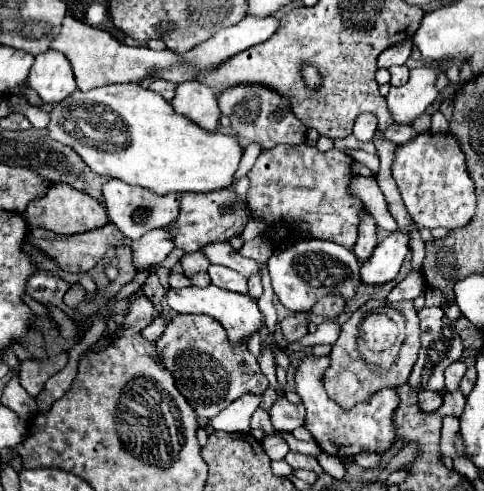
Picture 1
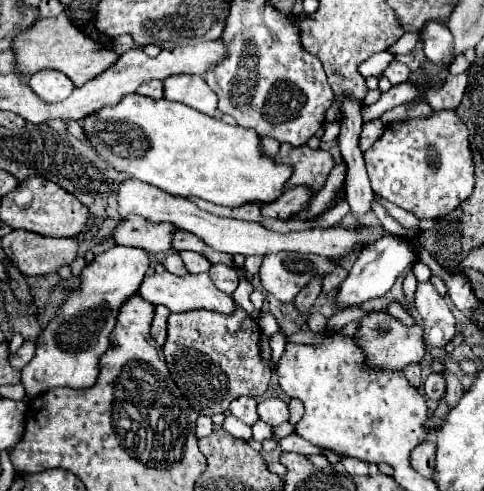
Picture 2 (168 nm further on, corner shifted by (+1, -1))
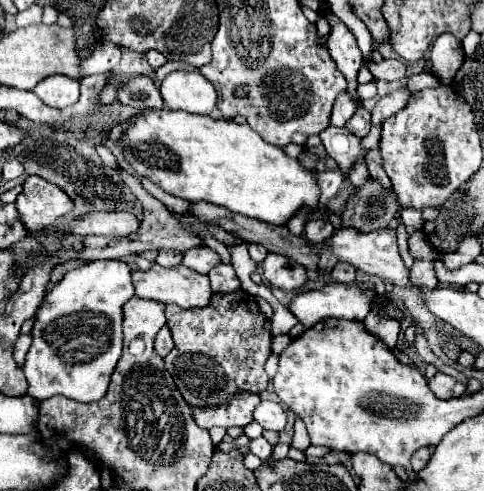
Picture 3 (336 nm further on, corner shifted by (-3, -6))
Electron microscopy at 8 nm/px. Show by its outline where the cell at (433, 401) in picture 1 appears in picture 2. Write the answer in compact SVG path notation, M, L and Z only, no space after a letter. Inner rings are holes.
M430 374L424 382L424 390L426 390L426 398L430 400L442 400L446 394L446 380L442 374Z

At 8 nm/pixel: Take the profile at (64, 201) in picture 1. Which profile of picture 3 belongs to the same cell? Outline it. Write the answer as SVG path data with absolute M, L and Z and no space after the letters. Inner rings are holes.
M28 177L22 185L22 193L16 199L16 211L22 225L30 233L44 233L54 223L74 209L74 203L60 187L40 179Z

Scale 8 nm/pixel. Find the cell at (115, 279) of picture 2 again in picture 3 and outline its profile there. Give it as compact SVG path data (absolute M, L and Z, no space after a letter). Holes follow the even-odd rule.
M88 261L68 271L44 297L36 313L32 347L24 365L28 395L36 401L54 395L82 403L102 399L122 355L122 305L132 297L132 269L124 261Z

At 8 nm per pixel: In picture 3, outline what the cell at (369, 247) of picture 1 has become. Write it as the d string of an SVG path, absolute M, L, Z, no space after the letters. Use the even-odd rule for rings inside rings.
M326 13L326 19L332 25L332 33L330 33L330 39L328 39L328 51L330 51L332 59L338 65L338 71L346 77L346 83L348 83L346 93L360 107L362 99L356 93L356 89L358 89L356 77L358 77L358 69L362 67L362 53L360 53L360 49L356 45L354 35L350 33L350 29L336 15Z

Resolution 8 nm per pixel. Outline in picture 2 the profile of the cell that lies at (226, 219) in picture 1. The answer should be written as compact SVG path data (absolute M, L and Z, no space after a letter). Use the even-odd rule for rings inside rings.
M136 214L120 220L114 230L114 242L124 246L136 246L148 250L152 254L170 252L172 248L172 224L156 224L148 222Z

